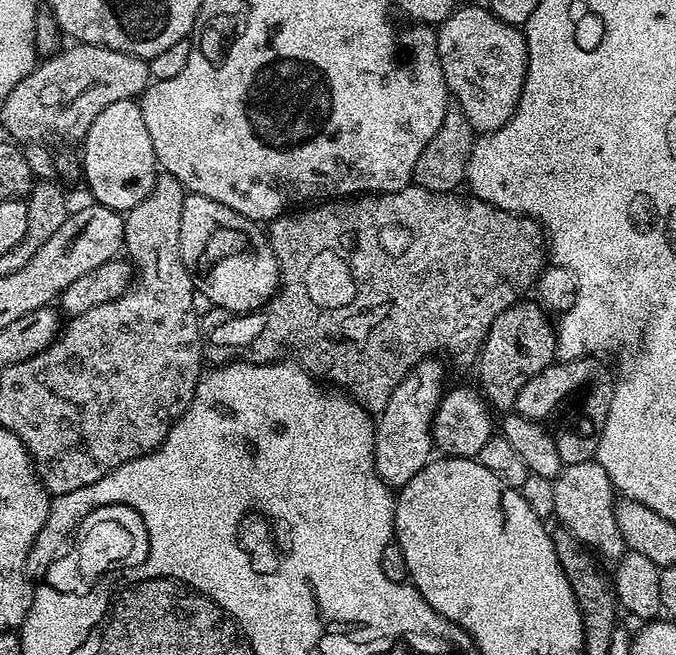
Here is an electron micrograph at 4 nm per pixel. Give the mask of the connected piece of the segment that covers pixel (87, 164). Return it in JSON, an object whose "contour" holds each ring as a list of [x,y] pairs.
{"contour":[[[136,100],[110,102],[102,114],[94,118],[90,130],[84,135],[82,180],[92,191],[91,199],[110,210],[127,214],[138,202],[150,194],[158,175],[154,142],[146,131],[146,121]]]}

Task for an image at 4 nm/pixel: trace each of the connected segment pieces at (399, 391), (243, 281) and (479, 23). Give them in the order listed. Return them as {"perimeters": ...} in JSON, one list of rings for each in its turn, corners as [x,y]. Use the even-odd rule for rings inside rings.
{"perimeters":[[[[429,358],[418,362],[411,372],[390,394],[390,402],[378,413],[375,421],[374,466],[380,480],[389,489],[399,490],[418,470],[426,467],[434,452],[432,443],[432,419],[444,397],[444,368],[439,359]],[[432,452],[432,453],[431,453]]],[[[185,195],[178,246],[195,291],[210,303],[225,308],[225,313],[255,312],[268,303],[265,296],[269,292],[279,289],[280,267],[265,229],[257,221],[238,214],[238,210],[222,206],[222,202]]],[[[460,6],[439,25],[436,49],[451,99],[464,111],[477,133],[498,130],[516,113],[516,104],[520,101],[528,69],[528,42],[517,25],[502,22],[492,13],[491,7]]]]}

